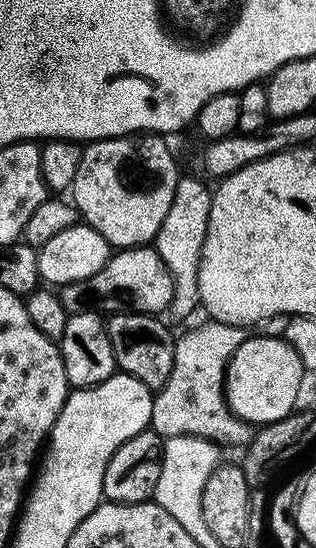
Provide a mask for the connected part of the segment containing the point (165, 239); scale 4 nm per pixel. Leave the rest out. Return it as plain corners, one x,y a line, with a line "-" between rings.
179,177
176,196
172,196
172,208
168,208
168,216
164,216
164,224
160,224
160,232
154,237
152,245
157,250
160,260
164,260
174,285
169,317
186,318
194,309
199,309
200,256
204,248
204,236
208,232
208,212
212,212
213,199
211,187
206,187
200,179

